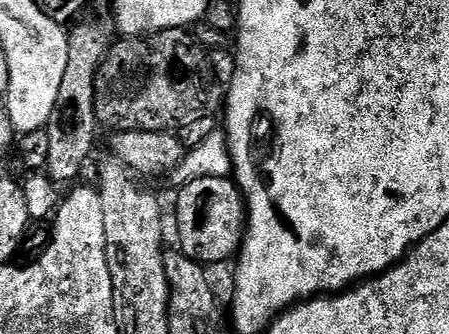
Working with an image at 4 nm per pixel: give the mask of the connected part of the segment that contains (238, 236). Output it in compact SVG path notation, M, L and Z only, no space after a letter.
M200 177L200 181L192 181L187 187L181 188L178 195L178 231L182 234L180 250L192 261L203 265L222 263L225 259L233 260L239 254L242 240L246 233L248 208L242 191L233 178Z

